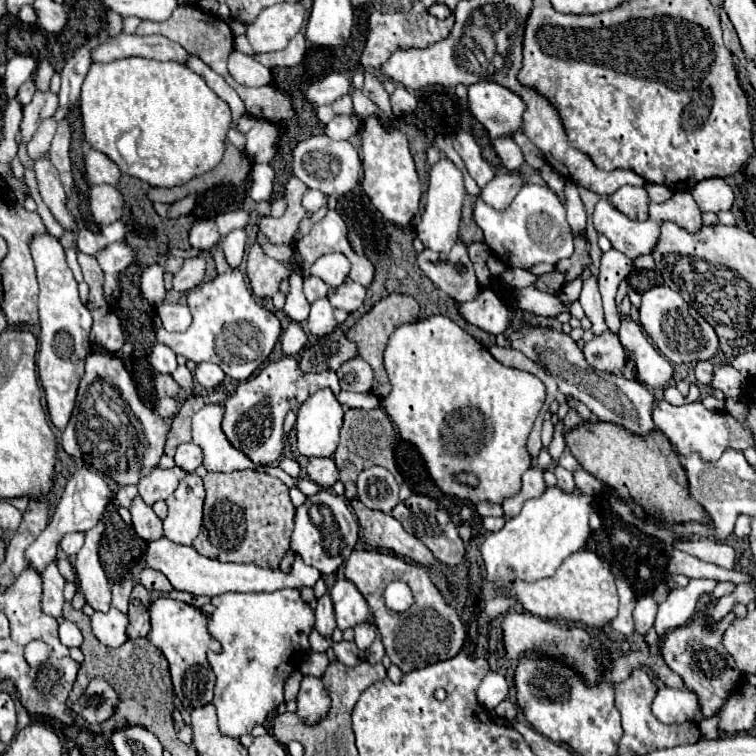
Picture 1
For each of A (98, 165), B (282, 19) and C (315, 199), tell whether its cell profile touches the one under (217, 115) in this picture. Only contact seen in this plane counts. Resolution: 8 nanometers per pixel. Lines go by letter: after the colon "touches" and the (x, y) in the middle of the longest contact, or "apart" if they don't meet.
A: touches (108, 157)
B: apart
C: apart

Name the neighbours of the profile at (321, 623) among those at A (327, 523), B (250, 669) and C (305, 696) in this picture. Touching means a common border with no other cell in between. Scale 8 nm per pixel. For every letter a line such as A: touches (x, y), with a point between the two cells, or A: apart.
A: apart
B: touches (314, 618)
C: apart

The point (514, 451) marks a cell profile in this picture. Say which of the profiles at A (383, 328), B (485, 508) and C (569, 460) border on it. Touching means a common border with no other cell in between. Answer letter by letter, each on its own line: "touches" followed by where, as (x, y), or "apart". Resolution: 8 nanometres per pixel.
A: touches (384, 352)
B: touches (486, 500)
C: apart

